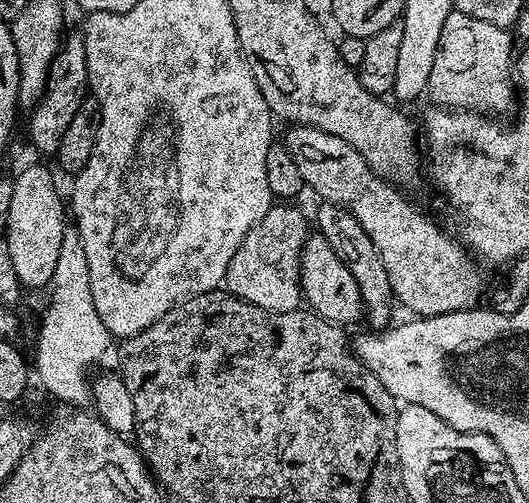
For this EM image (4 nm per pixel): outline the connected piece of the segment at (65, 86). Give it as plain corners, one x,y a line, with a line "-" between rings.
80,30
73,31
61,40
61,48
57,50
51,63
47,85
40,102
33,108
33,116
29,119
29,139
33,147
41,155
56,156
59,141
63,141
63,132
67,125
79,113
79,105
90,94
87,77
87,45
84,34

